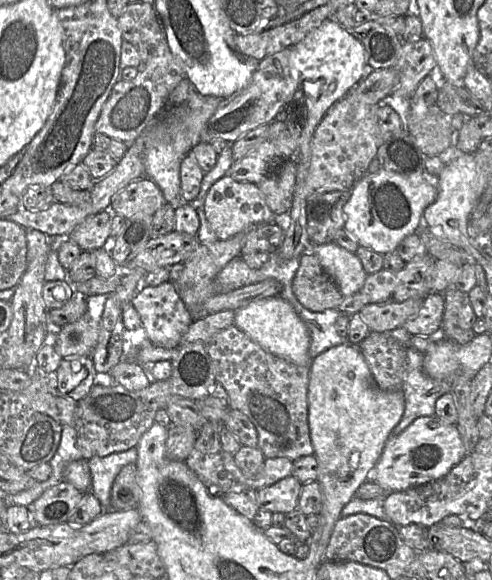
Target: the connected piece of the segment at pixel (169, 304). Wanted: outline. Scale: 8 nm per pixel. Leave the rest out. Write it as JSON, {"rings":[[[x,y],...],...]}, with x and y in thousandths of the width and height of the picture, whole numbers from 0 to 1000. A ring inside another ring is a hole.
{"rings":[[[339,484],[321,493],[289,491],[266,522],[283,541],[297,583],[309,593],[341,602],[362,600],[392,550],[350,486]]]}

